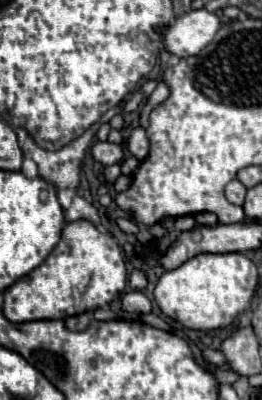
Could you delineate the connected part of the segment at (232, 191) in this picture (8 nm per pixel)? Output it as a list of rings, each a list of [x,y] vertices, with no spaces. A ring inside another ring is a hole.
[[[232,180],[228,186],[226,186],[226,198],[236,204],[236,206],[242,206],[244,204],[244,198],[246,198],[246,186],[242,186],[238,180]]]

